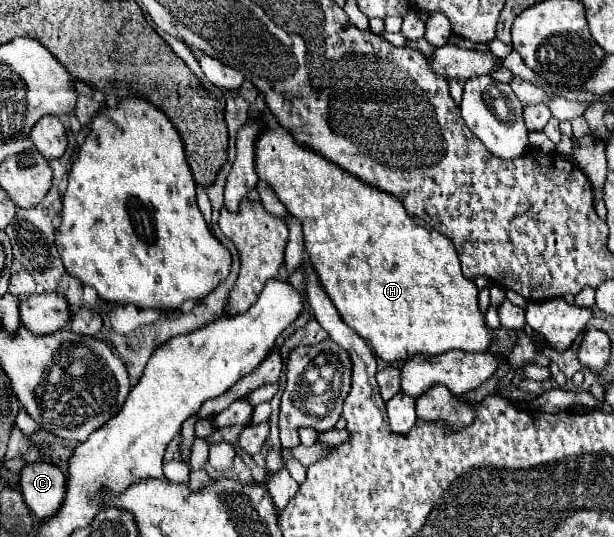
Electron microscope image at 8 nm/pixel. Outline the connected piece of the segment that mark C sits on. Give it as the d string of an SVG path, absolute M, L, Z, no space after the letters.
M28 463L20 471L20 489L24 501L28 509L40 519L46 519L58 511L64 499L64 487L66 477L54 463Z

